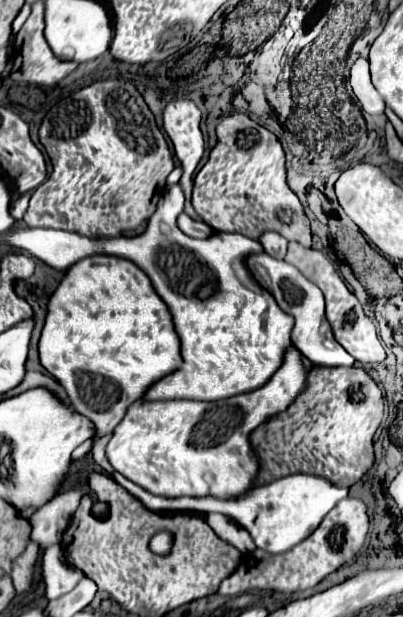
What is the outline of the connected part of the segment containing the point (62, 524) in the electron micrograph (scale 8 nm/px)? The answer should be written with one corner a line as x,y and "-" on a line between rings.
76,489
70,493
58,493
52,501
48,501
30,517
32,541
36,541
42,551
50,545
62,543
62,535
74,519
74,511
80,503
80,497
82,493

